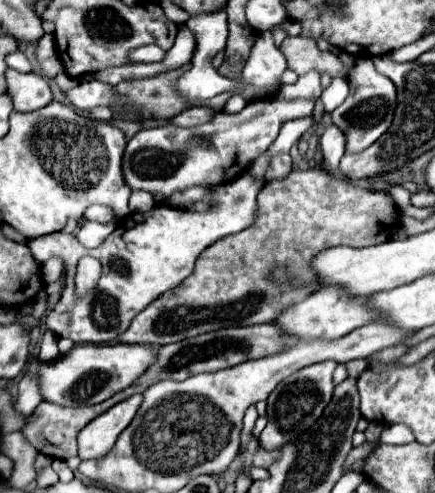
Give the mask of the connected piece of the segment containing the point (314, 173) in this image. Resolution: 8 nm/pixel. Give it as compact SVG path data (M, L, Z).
M291 170L289 176L283 180L273 180L263 186L263 190L257 196L259 208L255 222L233 236L225 236L219 242L211 244L195 262L195 270L189 278L185 278L175 290L169 290L159 300L149 304L143 312L139 312L131 326L125 330L123 336L117 338L121 344L151 344L151 346L163 346L181 342L185 338L193 338L211 330L229 328L229 326L253 326L263 322L273 322L277 314L281 314L283 308L301 302L307 298L313 290L319 288L317 278L313 280L291 280L289 286L275 286L273 282L267 282L269 272L275 266L287 264L293 272L301 272L309 260L331 246L351 246L351 248L365 248L375 246L385 240L389 240L389 234L399 226L397 220L397 208L389 194L383 192L369 192L363 188L353 186L345 178L335 178L325 170Z

